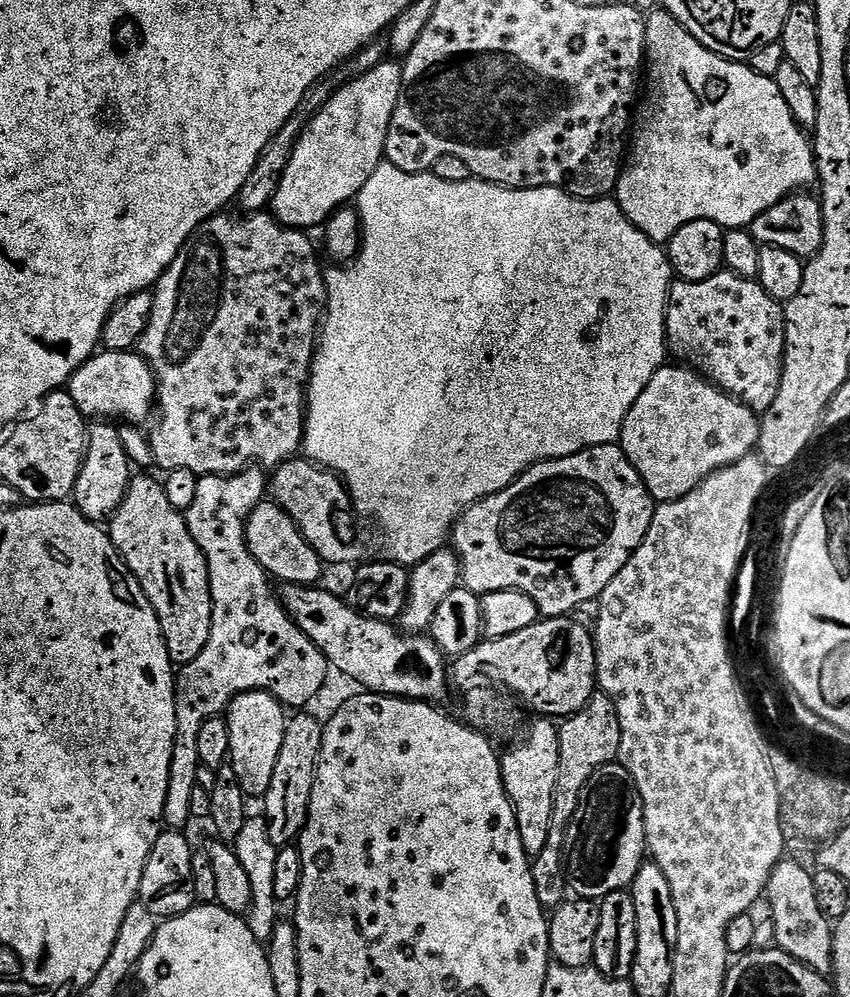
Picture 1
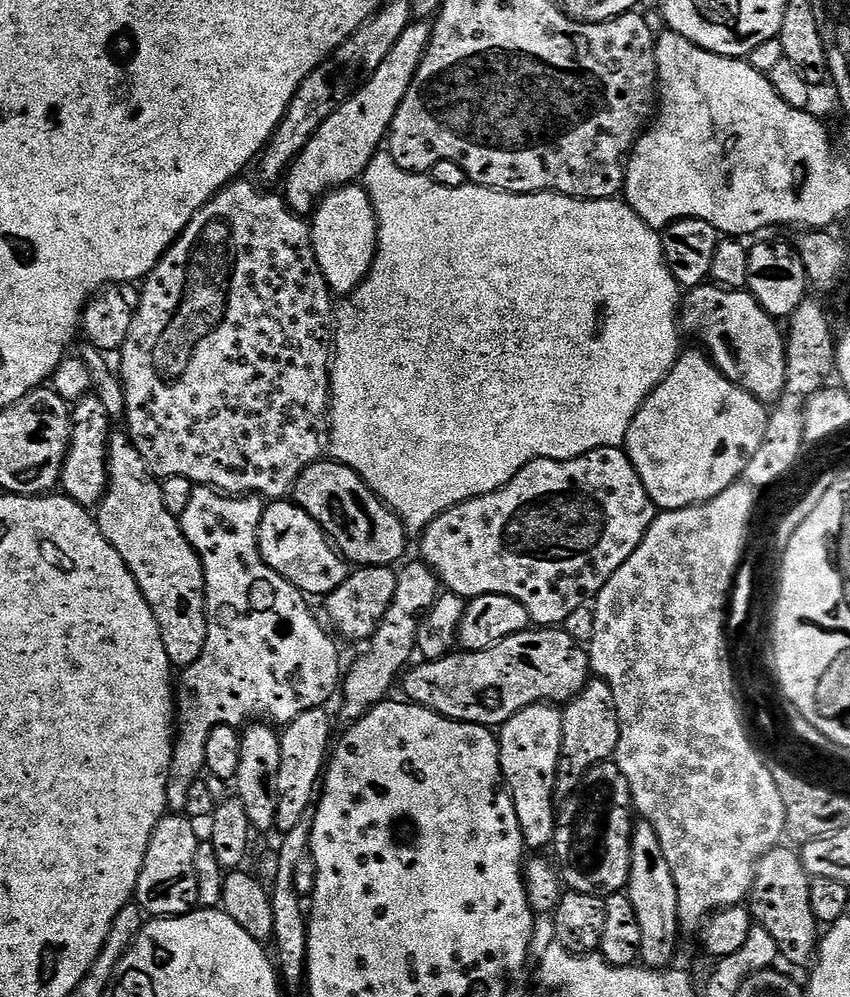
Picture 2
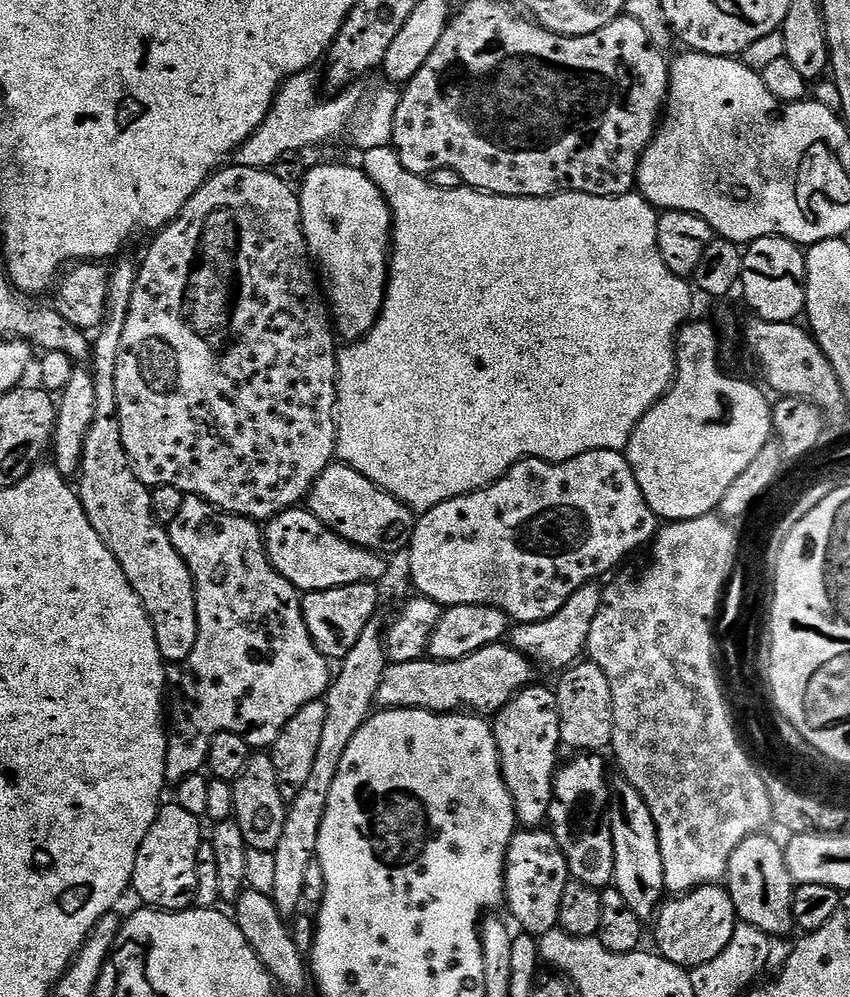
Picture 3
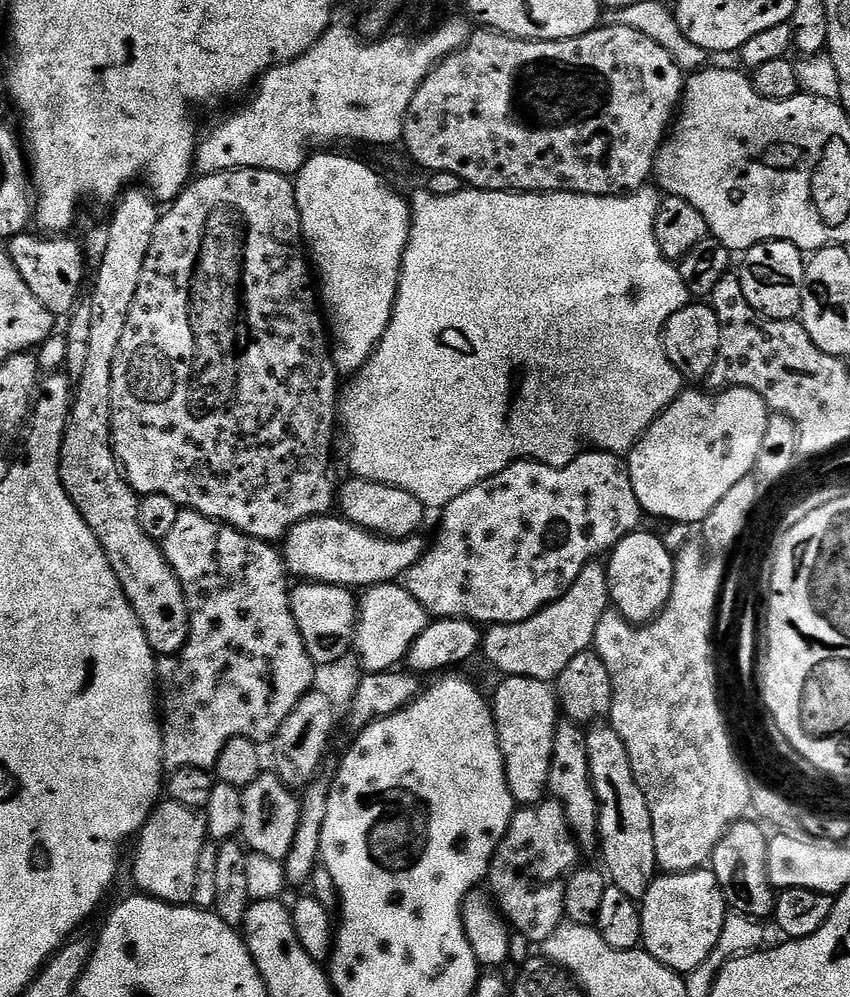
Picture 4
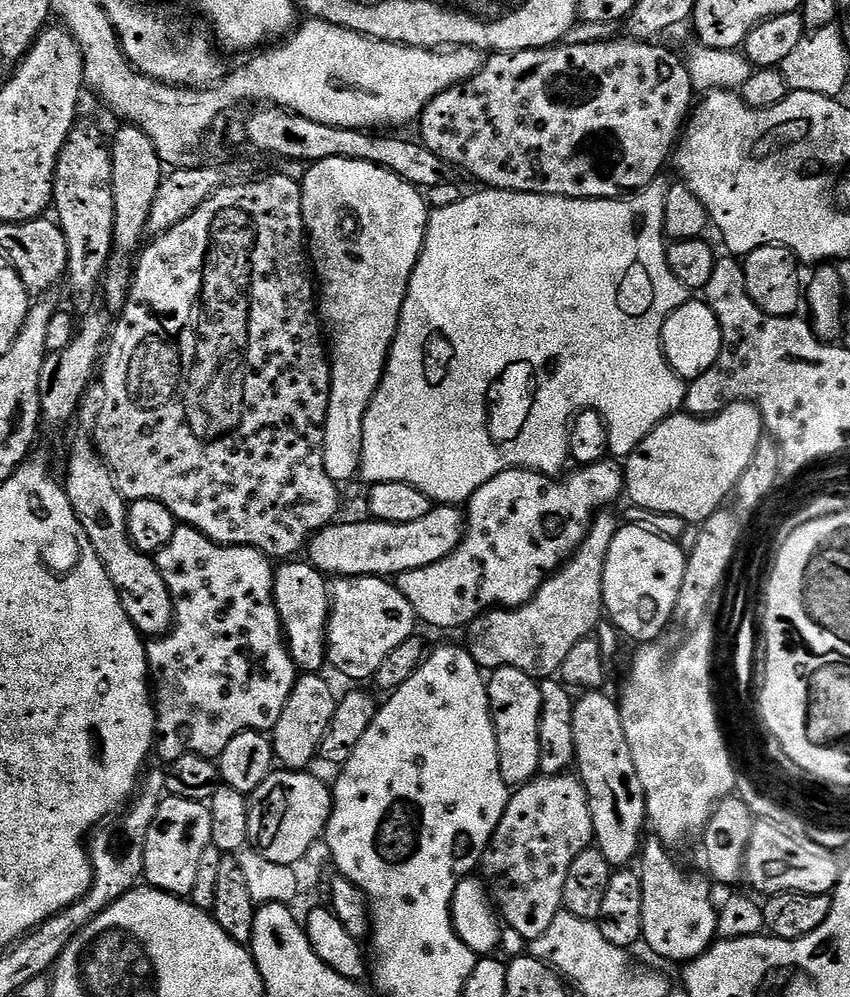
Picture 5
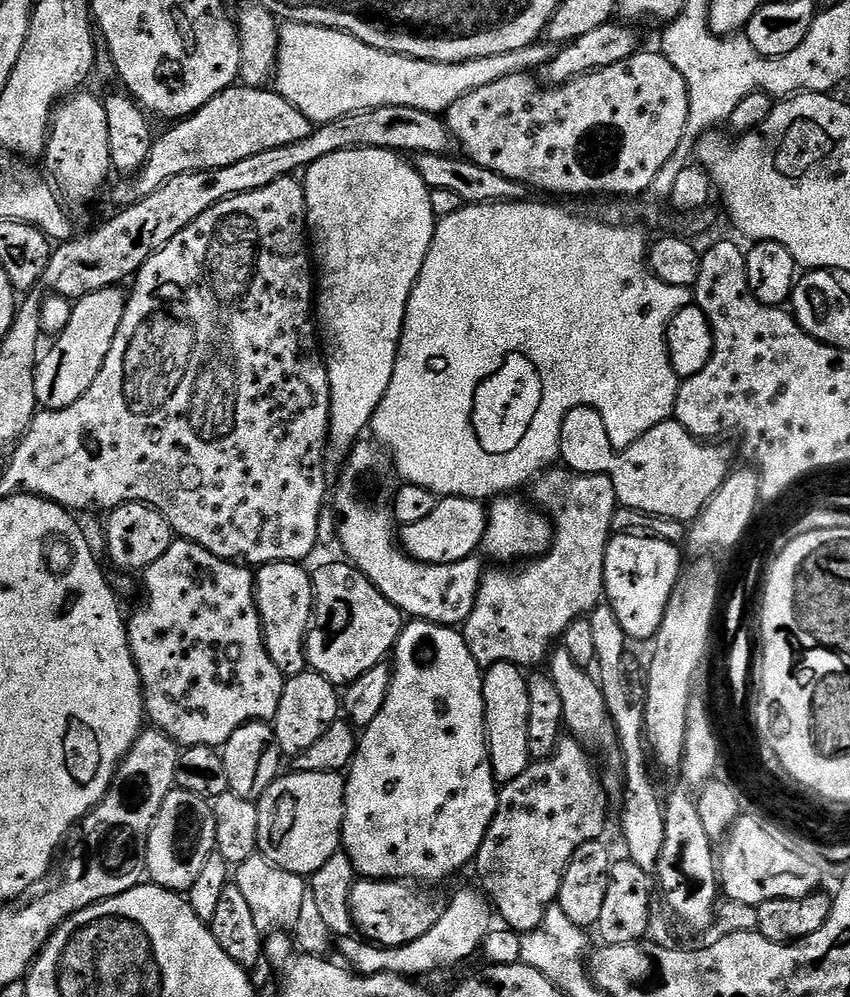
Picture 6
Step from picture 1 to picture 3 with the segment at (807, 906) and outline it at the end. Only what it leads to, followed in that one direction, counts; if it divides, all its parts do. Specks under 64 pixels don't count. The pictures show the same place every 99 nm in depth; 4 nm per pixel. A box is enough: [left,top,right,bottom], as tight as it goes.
[726,834,796,938]

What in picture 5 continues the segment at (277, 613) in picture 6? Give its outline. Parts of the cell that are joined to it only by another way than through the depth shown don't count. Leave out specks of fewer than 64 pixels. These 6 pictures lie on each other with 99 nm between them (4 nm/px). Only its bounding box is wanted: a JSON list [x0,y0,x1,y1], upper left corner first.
[274,562,330,674]

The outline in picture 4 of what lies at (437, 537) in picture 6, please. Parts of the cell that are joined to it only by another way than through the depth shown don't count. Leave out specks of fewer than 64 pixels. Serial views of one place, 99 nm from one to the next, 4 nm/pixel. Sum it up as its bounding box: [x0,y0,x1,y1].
[284,514,426,590]

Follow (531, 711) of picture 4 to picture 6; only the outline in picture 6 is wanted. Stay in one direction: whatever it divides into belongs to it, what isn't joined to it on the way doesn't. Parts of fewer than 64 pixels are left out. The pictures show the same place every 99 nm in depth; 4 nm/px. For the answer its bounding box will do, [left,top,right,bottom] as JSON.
[484,664,532,785]

